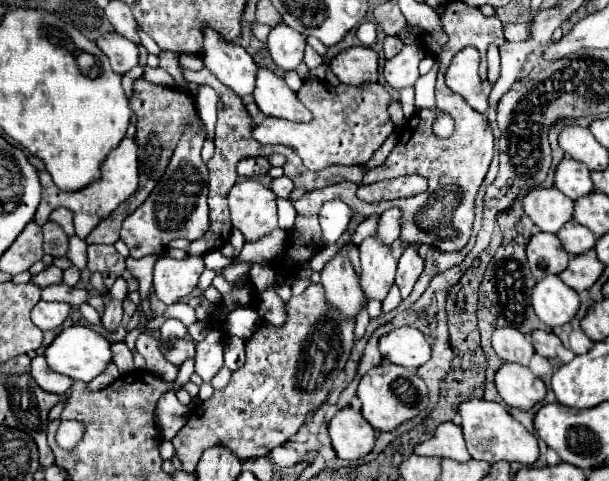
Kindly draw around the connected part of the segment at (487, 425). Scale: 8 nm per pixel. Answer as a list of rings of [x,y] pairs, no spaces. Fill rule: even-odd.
[[[468,399],[458,405],[460,427],[464,431],[464,439],[468,445],[468,453],[474,459],[482,459],[486,463],[496,461],[518,461],[524,465],[532,465],[538,459],[538,441],[532,433],[526,431],[522,423],[518,423],[500,403],[486,399]]]

